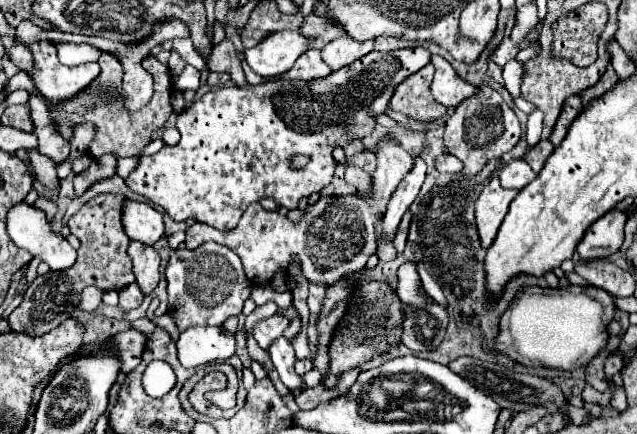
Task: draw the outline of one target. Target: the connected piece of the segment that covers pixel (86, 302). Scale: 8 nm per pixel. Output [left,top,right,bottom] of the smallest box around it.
[79,288,103,312]

